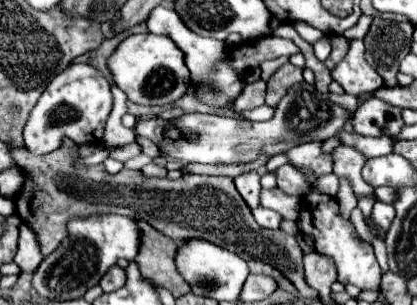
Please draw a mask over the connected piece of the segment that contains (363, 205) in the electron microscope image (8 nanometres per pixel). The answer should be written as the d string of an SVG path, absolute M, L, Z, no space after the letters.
M360 197L358 199L357 206L360 208L364 215L364 220L368 224L370 228L376 228L376 226L370 220L371 211L373 208L373 204L375 203L376 199L372 199L372 197Z

